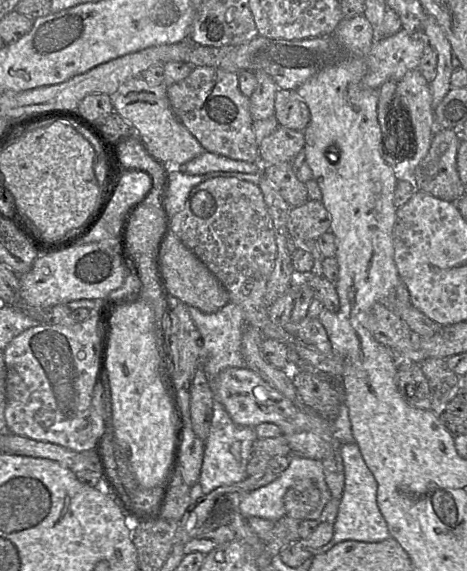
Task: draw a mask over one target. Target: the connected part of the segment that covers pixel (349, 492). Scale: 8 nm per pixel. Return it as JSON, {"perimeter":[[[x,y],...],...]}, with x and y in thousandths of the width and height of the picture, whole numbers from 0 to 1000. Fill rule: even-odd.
{"perimeter":[[[730,687],[726,727],[711,741],[711,762],[728,778],[722,788],[734,807],[737,855],[732,869],[726,874],[722,904],[713,916],[713,940],[698,954],[664,963],[666,972],[696,968],[717,953],[739,946],[814,949],[835,940],[829,916],[807,886],[807,844],[786,818],[767,779],[758,774],[747,716],[737,704],[734,687]]]}

